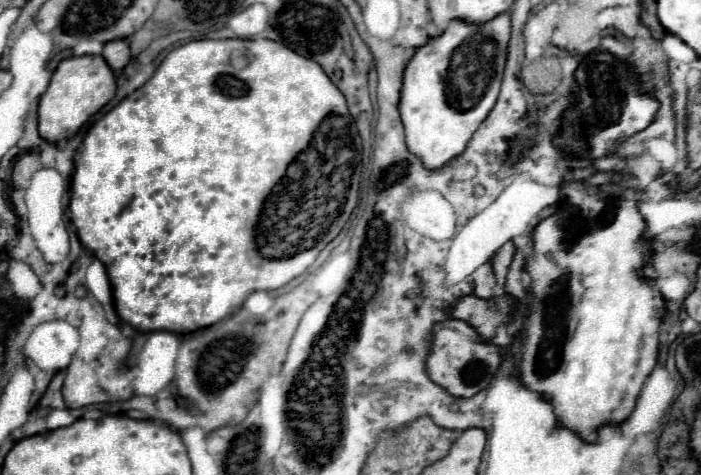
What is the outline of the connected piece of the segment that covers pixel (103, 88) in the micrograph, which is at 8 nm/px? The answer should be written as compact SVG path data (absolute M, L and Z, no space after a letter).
M84 55L60 61L56 71L52 73L46 93L40 97L38 103L40 137L54 145L62 139L74 137L78 129L114 97L114 89L114 73L110 71L110 67L106 67L102 55Z

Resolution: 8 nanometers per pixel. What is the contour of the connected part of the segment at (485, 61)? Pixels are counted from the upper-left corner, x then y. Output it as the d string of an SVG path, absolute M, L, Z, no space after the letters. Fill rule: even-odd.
M502 13L490 23L482 25L470 25L454 19L440 37L434 37L426 45L418 47L416 55L412 57L404 71L400 115L406 129L406 145L410 153L422 161L426 169L430 171L442 169L454 157L462 155L474 131L492 111L500 91L508 41L510 41L510 15Z

